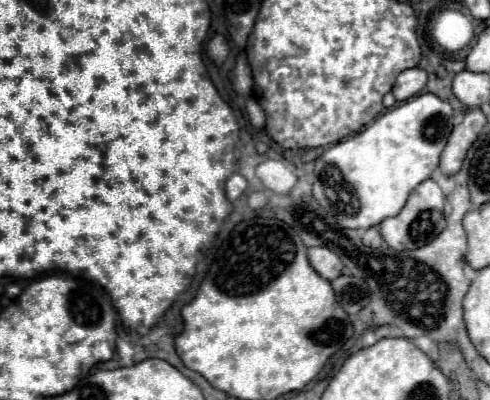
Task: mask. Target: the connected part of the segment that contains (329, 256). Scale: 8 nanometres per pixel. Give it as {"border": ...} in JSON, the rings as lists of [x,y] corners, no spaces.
{"border":[[[310,247],[308,249],[308,259],[312,263],[312,267],[322,275],[326,277],[328,281],[336,279],[342,275],[342,259],[328,247]]]}

